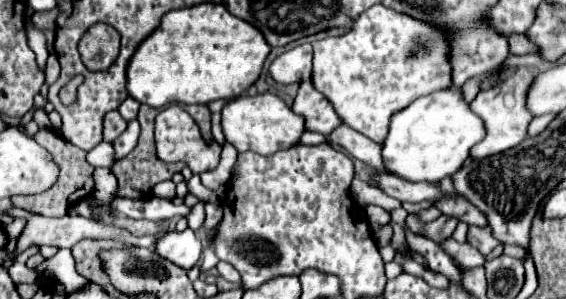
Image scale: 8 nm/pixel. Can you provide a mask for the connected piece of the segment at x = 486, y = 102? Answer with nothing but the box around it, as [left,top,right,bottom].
[470,68,534,160]

